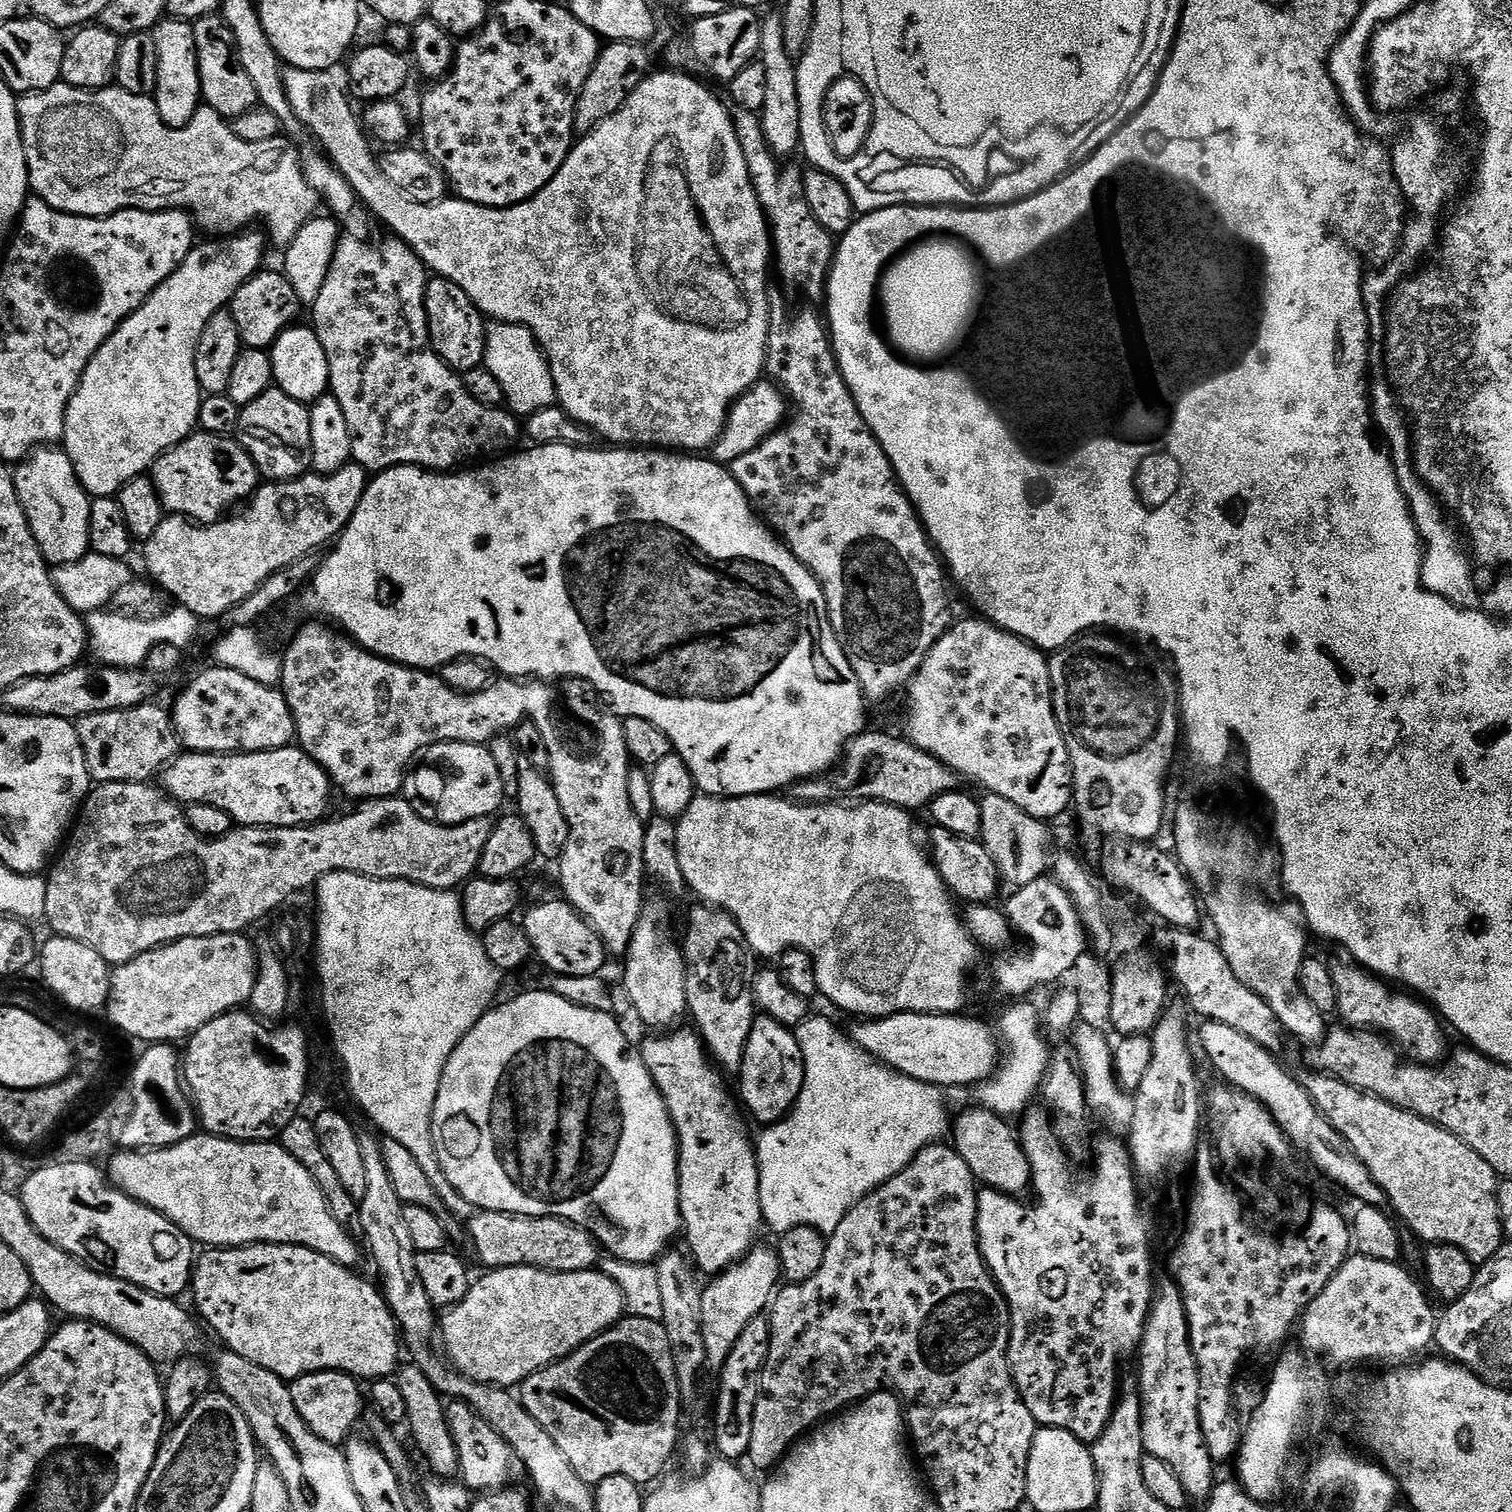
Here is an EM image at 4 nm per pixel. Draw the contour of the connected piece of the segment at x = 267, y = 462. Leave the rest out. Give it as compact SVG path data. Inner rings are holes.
M273 386L266 394L262 394L262 398L254 398L254 402L241 407L240 424L236 428L235 435L240 445L248 451L250 458L256 463L256 468L265 481L298 480L312 467L310 411L305 405L290 398L290 394L286 394L281 388Z

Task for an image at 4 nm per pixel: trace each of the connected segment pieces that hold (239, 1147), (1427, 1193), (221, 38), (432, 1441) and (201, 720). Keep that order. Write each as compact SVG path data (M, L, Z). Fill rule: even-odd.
M194 1134L169 1148L120 1150L117 1153L117 1156L109 1162L108 1168L106 1167L109 1184L119 1192L125 1192L130 1198L150 1206L155 1212L165 1216L171 1224L177 1224L197 1245L208 1244L204 1246L215 1250L218 1248L246 1248L249 1244L297 1244L303 1248L314 1250L334 1262L345 1264L351 1269L357 1267L356 1263L360 1260L360 1252L362 1256L361 1245L350 1235L347 1227L340 1224L338 1218L334 1218L334 1214L330 1214L330 1206L326 1202L322 1190L318 1190L318 1182L314 1182L310 1170L306 1170L306 1166L302 1166L302 1162L298 1162L298 1158L289 1154L279 1142L245 1142L243 1140L227 1140L221 1136Z
M1307 1066L1301 1068L1301 1072L1295 1073L1296 1081L1306 1090L1306 1094L1310 1094L1316 1109L1326 1117L1330 1126L1334 1126L1334 1130L1346 1138L1352 1153L1368 1167L1372 1177L1383 1189L1387 1201L1390 1204L1392 1202L1397 1212L1395 1215L1408 1223L1410 1231L1428 1240L1424 1242L1429 1245L1458 1246L1458 1250L1462 1250L1477 1266L1486 1263L1500 1249L1506 1237L1496 1201L1498 1177L1477 1152L1470 1150L1470 1146L1466 1146L1466 1142L1454 1134L1412 1112L1404 1111L1397 1104L1363 1092L1361 1088L1350 1086L1327 1072L1318 1072Z
M217 14L195 21L194 38L203 103L229 122L257 107L258 90L254 88L254 82L250 82L250 74L246 74L242 58L238 58L238 42L234 42L234 30L226 26L224 17Z
M415 1362L405 1363L395 1373L394 1379L398 1390L402 1390L402 1398L406 1398L408 1407L406 1428L412 1431L412 1436L416 1439L416 1448L424 1455L424 1460L428 1463L429 1470L432 1471L429 1473L436 1478L455 1477L460 1470L458 1450L454 1446L454 1438L450 1434L446 1404L440 1392L432 1385L430 1378L426 1378L426 1374L422 1374L422 1370Z
M211 666L200 672L180 692L176 705L171 705L172 725L176 728L176 737L181 745L190 752L265 752L289 747L296 740L296 723L294 714L290 714L290 706L286 702L279 687L262 682L254 682L254 678L246 678L237 670Z

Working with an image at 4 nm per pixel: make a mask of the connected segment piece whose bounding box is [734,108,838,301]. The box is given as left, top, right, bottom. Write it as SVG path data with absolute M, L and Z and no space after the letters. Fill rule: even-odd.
M736 108L734 123L746 166L750 170L750 182L768 221L775 267L776 264L780 267L780 276L786 283L793 284L812 300L823 301L838 244L833 233L827 232L816 221L816 216L808 205L808 197L804 195L804 172L796 168L780 169L781 161L768 148L757 113Z

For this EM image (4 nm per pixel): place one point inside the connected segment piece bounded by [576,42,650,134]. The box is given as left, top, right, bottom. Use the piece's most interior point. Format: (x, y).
(622, 66)

